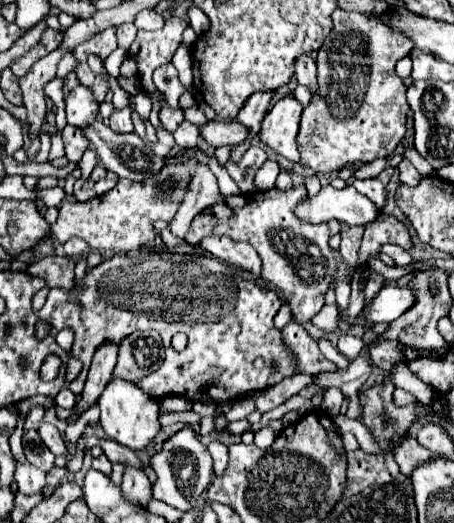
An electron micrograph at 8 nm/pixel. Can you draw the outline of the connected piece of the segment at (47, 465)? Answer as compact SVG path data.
M29 429L23 433L23 451L25 451L27 461L33 467L37 467L45 473L53 467L55 455L47 449L47 445L43 445L43 441L39 441L39 435L35 433L35 429Z

